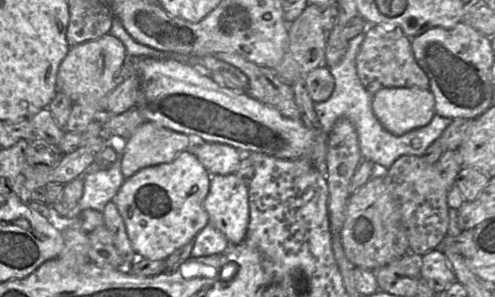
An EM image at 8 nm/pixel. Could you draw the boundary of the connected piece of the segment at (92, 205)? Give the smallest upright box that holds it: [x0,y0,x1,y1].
[67,137,125,218]

